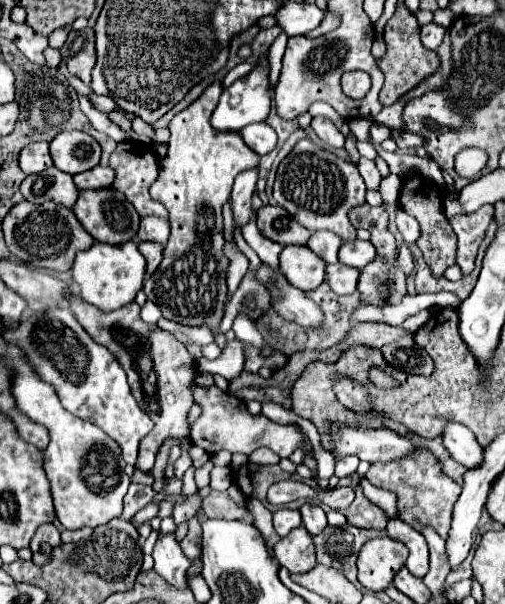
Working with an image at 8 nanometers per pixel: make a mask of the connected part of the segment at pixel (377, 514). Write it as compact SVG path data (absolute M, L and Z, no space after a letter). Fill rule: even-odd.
M351 482L351 486L353 486L353 490L355 490L355 500L351 502L349 508L343 510L347 522L349 522L351 526L357 526L357 528L385 530L385 526L387 526L387 516L383 514L383 510L381 510L379 506L371 504L371 502L365 498L363 490L361 490L355 482Z

